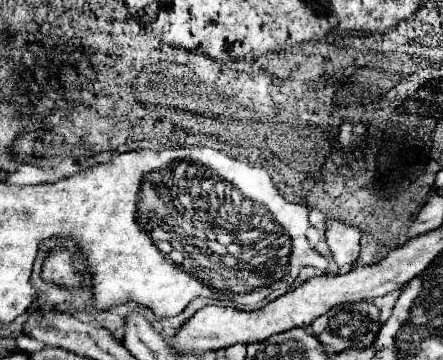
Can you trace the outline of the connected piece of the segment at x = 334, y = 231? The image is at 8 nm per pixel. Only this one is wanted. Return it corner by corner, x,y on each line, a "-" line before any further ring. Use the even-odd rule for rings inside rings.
337,220
327,222
327,244
339,268
349,268
359,258
361,252
359,240
361,240
361,232
357,228

